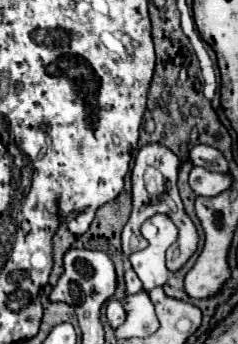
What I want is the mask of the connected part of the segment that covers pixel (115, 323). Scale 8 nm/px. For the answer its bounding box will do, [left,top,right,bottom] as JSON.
[107,300,127,328]

